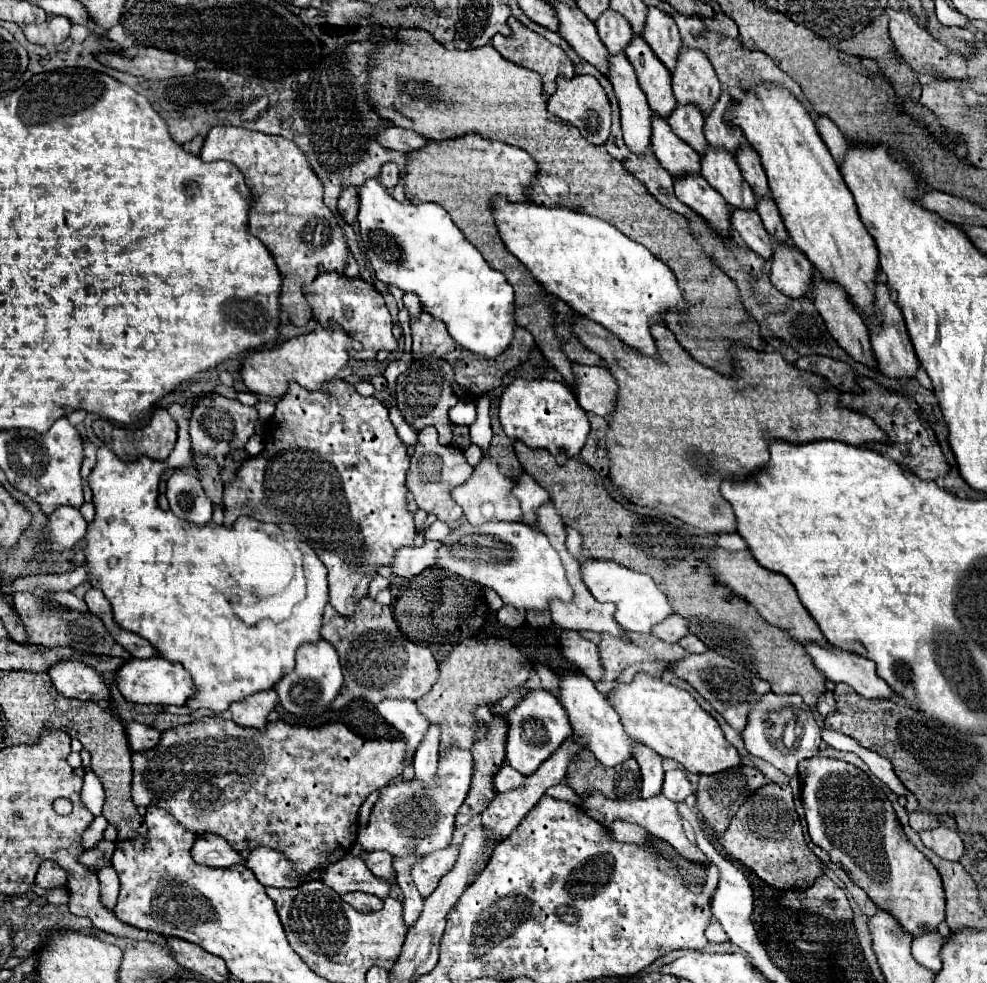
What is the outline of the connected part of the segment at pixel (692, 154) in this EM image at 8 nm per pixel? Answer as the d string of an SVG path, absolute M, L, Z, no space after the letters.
M654 115L652 121L652 151L660 165L676 179L700 173L700 155L674 135L668 121Z

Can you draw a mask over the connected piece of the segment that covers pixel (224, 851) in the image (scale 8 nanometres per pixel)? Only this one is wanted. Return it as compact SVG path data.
M216 833L196 835L192 857L196 863L208 865L208 867L230 867L234 863L246 865L246 859L240 853L236 853L224 837L218 837Z

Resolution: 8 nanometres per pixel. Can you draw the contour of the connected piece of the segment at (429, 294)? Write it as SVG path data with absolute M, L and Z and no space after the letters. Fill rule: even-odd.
M368 179L358 189L358 221L360 235L364 241L366 255L374 265L376 277L386 285L398 285L404 293L416 293L424 303L424 311L444 321L448 333L464 349L478 355L496 357L512 341L514 335L514 291L500 271L488 267L480 251L464 237L464 233L452 223L450 215L442 205L436 203L410 203L396 201L386 193L386 189L376 181Z

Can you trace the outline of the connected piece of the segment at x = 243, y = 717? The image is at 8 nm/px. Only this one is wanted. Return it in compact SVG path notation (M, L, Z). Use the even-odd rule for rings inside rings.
M270 689L264 693L254 693L242 701L236 701L230 705L232 719L234 723L242 727L252 727L252 729L264 729L268 723L268 713L274 711L278 703L278 695Z

